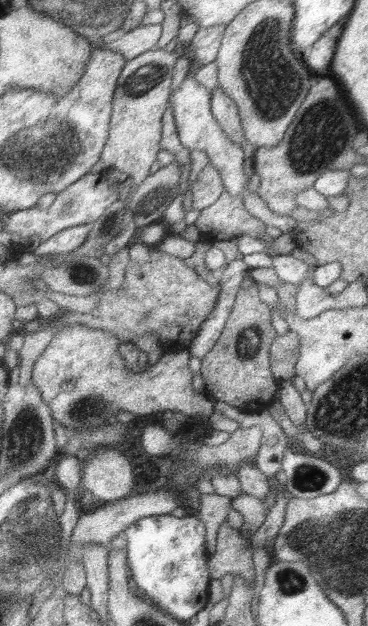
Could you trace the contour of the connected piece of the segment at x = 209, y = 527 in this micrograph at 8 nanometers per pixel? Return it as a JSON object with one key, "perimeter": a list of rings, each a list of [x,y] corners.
{"perimeter":[[[200,495],[200,519],[206,527],[206,549],[210,555],[216,553],[216,533],[220,525],[226,521],[226,513],[232,507],[232,499],[222,495]]]}

